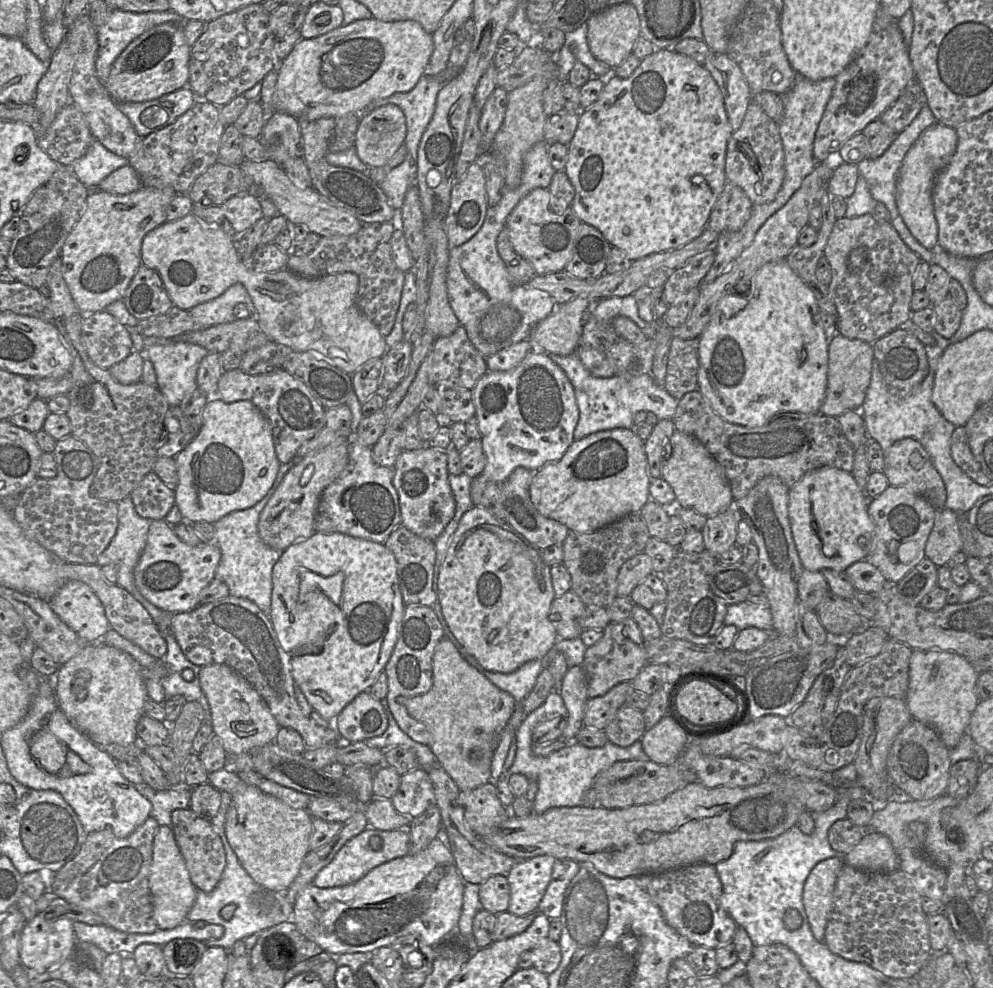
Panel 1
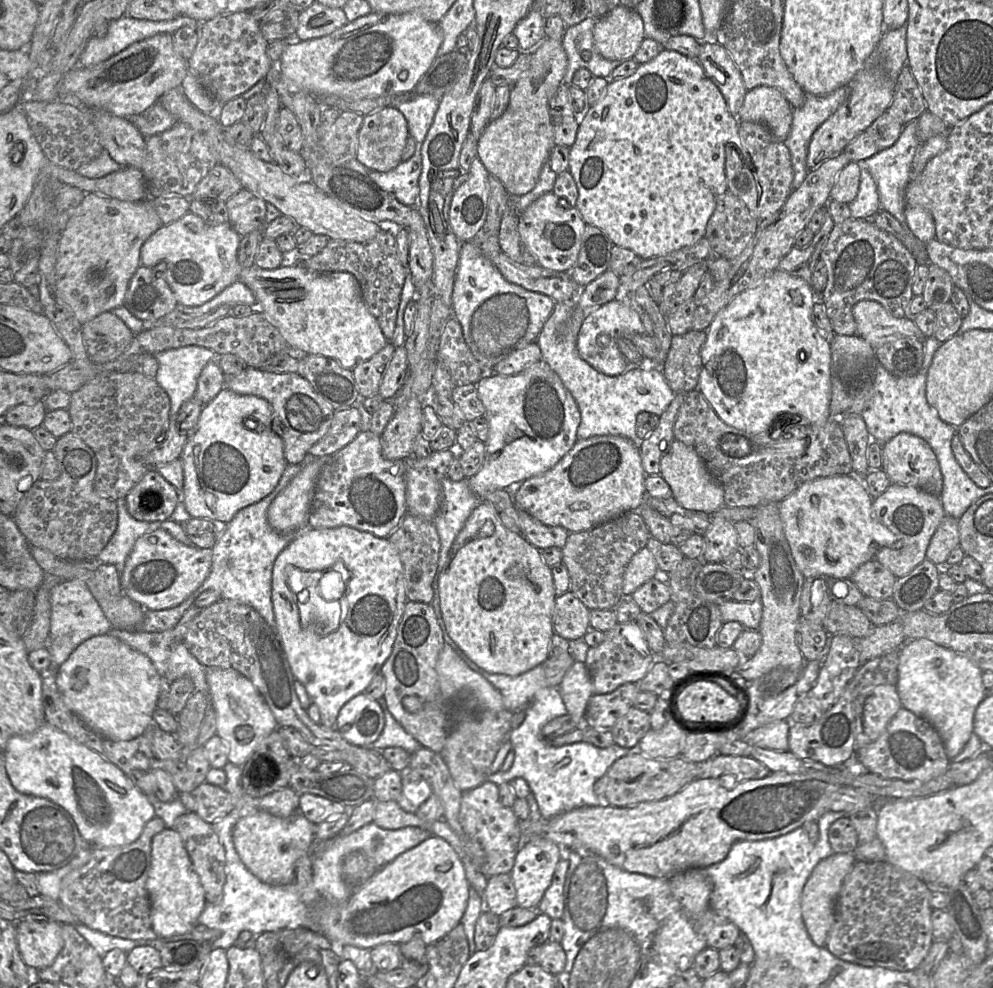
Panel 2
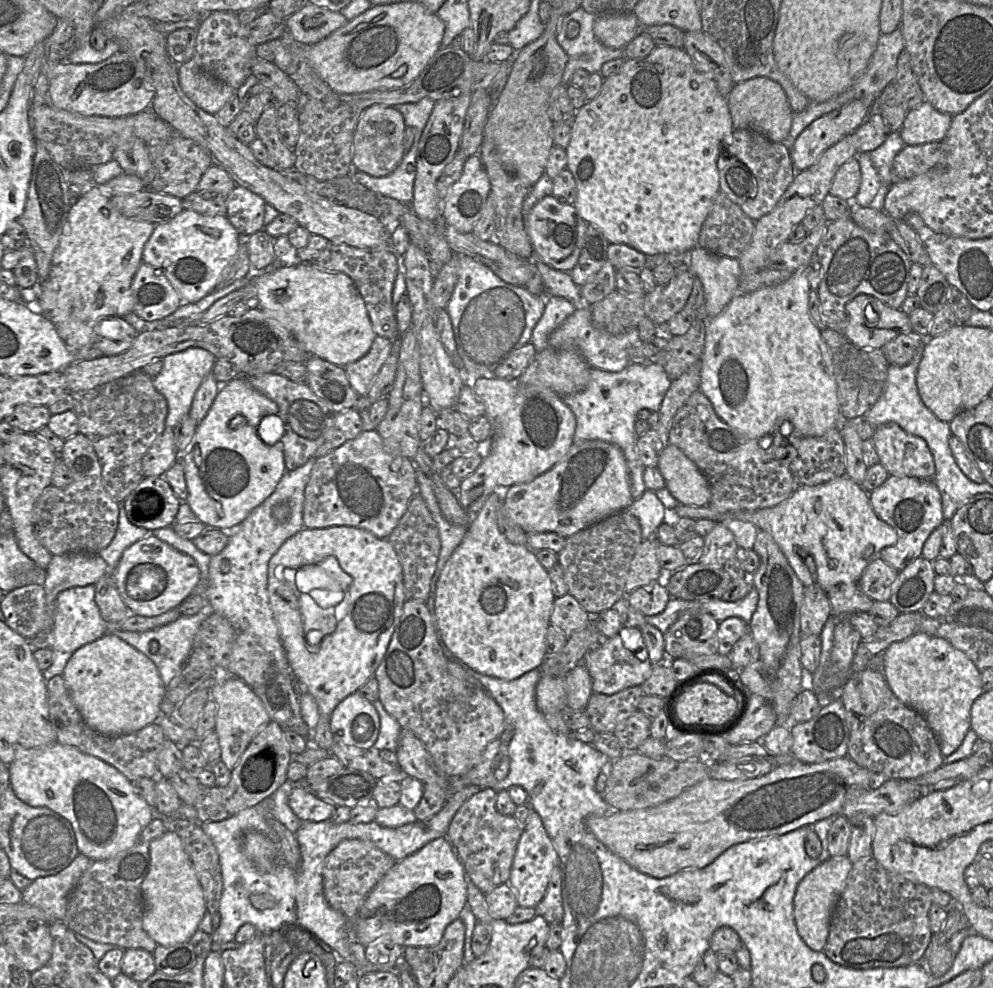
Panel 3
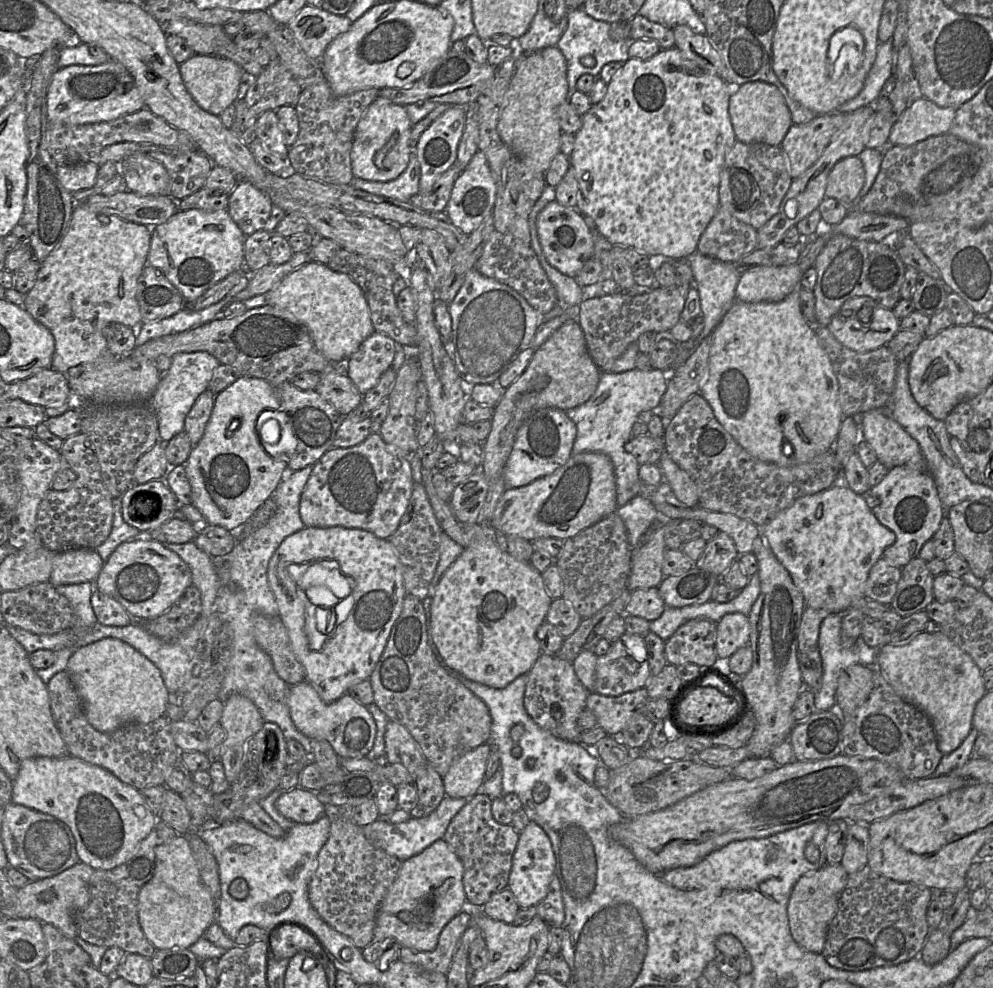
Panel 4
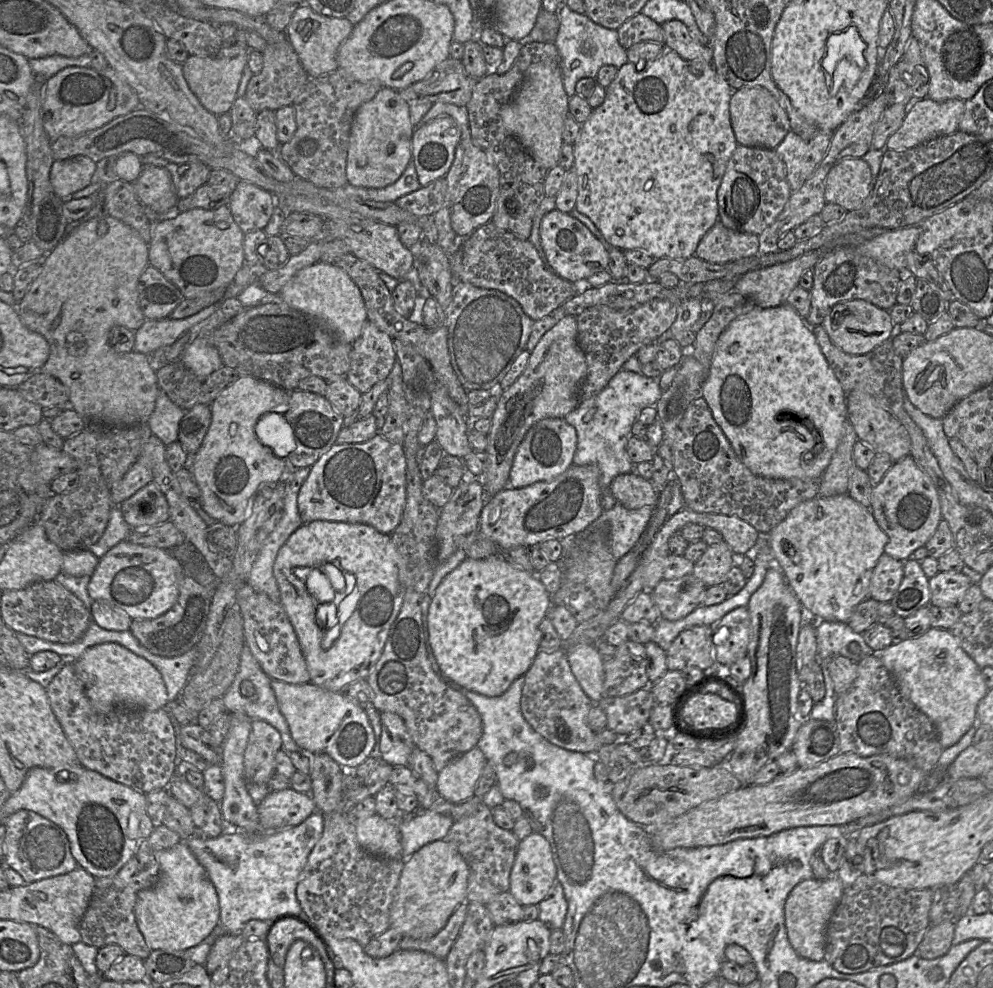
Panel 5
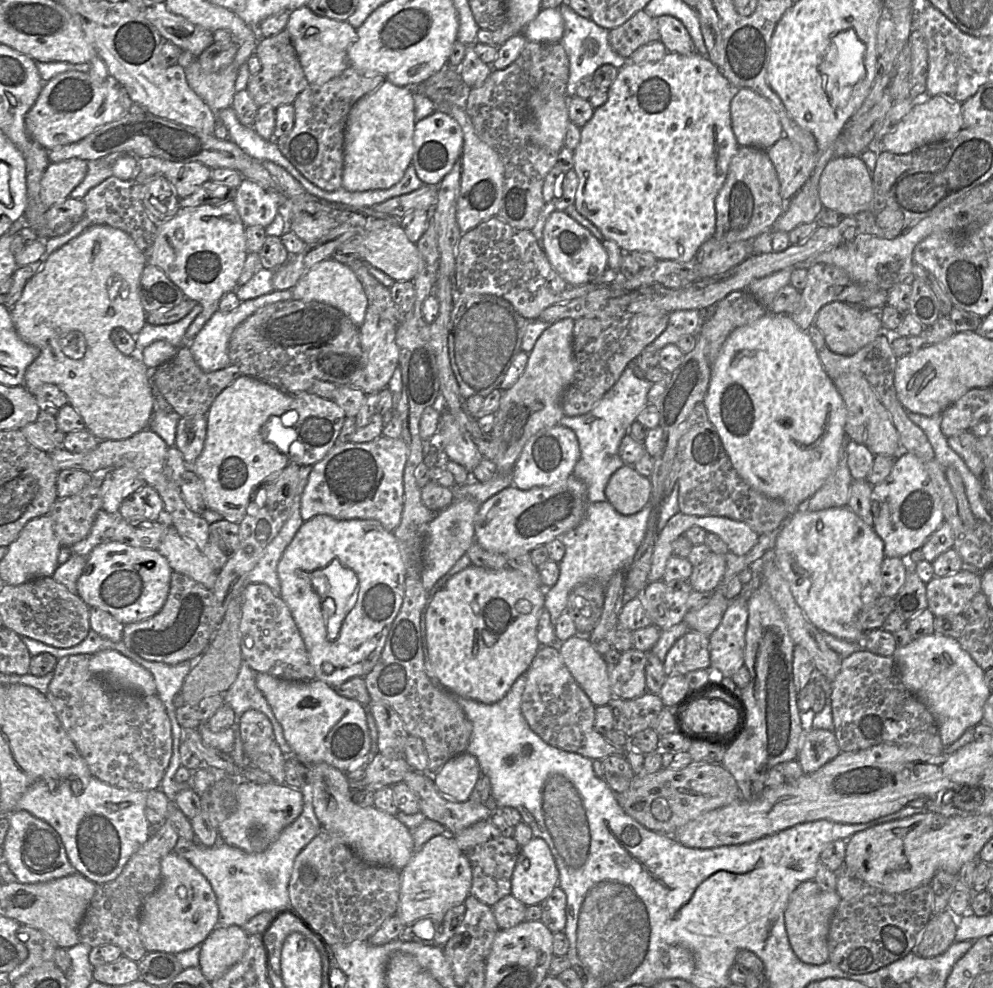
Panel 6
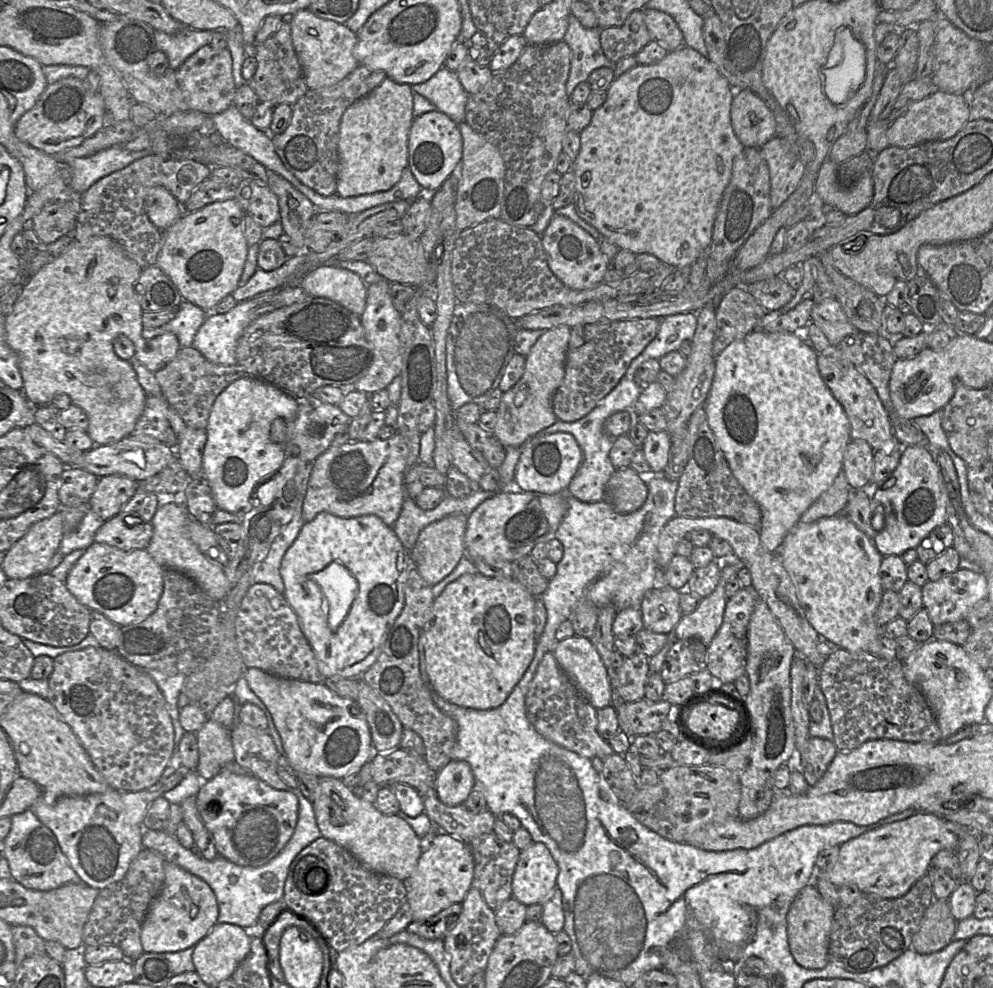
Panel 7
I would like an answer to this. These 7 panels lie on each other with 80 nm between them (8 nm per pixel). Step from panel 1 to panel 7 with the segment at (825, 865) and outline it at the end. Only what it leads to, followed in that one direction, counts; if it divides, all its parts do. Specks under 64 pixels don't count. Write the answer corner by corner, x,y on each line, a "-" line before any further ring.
812,882
796,896
787,914
787,937
790,952
806,969
822,969
831,960
829,952
830,932
836,908
827,902

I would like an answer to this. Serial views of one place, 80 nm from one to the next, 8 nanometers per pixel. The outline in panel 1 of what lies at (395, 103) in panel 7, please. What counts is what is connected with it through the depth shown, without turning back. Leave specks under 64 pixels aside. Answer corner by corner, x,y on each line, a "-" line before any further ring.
395,104
374,109
360,120
355,148
358,157
369,167
388,163
407,136
406,118

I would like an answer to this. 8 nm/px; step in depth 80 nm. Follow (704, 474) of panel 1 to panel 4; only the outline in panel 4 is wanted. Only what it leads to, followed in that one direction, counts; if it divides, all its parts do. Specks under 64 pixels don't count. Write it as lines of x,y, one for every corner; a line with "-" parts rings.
663,454
658,466
662,472
664,482
668,484
676,498
686,508
698,507
698,495
694,482
690,476
670,458

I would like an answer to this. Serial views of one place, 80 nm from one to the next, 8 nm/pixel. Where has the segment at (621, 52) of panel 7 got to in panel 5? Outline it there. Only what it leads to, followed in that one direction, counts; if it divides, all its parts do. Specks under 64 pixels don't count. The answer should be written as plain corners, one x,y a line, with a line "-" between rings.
642,13
628,19
616,31
620,45
626,50
640,42
665,43
661,25

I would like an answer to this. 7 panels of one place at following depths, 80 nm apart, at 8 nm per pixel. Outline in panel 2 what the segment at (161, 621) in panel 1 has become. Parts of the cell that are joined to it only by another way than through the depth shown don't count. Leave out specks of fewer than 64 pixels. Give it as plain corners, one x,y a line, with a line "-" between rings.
125,499
116,500
118,510
117,528
99,554
97,561
102,564
114,565
119,574
123,571
125,562
133,550
136,541
144,534
151,532
150,523
133,518
128,510

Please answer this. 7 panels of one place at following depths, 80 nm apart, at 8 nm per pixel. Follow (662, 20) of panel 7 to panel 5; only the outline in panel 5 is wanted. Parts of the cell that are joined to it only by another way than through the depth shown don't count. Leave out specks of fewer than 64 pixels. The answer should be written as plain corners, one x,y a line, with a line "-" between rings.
670,20
661,25
667,50
673,50
687,61
713,63
713,50
709,44
702,45
691,36
687,26
680,20

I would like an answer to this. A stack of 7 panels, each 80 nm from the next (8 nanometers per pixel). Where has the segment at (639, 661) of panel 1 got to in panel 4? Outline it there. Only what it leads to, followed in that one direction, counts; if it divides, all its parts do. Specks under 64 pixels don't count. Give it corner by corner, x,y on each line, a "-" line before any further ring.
619,638
606,655
597,656
594,692
617,697
645,688
651,674
647,659
638,662

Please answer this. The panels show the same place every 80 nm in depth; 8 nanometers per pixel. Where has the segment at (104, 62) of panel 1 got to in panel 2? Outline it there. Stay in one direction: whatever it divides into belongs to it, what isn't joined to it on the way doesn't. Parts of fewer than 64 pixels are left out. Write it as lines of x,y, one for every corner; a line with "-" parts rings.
124,15
109,21
108,32
103,38
91,38
79,58
84,67
99,64
118,54
131,44
156,34
173,34
183,26
196,26
199,22
185,15
164,21
136,19

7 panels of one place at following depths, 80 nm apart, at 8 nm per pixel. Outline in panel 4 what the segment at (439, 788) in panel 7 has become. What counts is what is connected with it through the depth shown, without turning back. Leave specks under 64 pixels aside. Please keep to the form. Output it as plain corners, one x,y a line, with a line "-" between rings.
483,744
455,760
442,778
446,797
470,799
478,794
492,752
489,744

